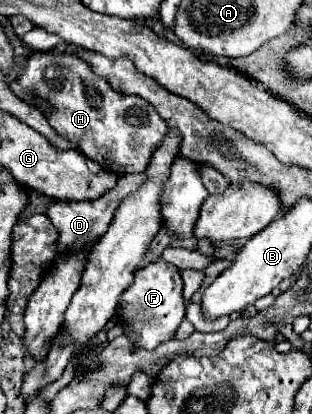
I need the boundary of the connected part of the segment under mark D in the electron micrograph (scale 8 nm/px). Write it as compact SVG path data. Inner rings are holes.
M135 173L135 175L121 175L115 189L111 189L109 193L105 193L103 197L95 199L95 201L77 201L77 203L53 203L49 205L49 211L47 211L47 217L51 219L51 223L55 225L55 229L59 231L59 255L57 255L57 261L67 253L67 251L73 251L73 249L79 249L79 247L85 247L89 249L101 235L107 233L109 229L109 223L119 207L119 203L123 201L123 197L127 197L129 193L137 191L141 187L141 183L147 181L147 173Z

